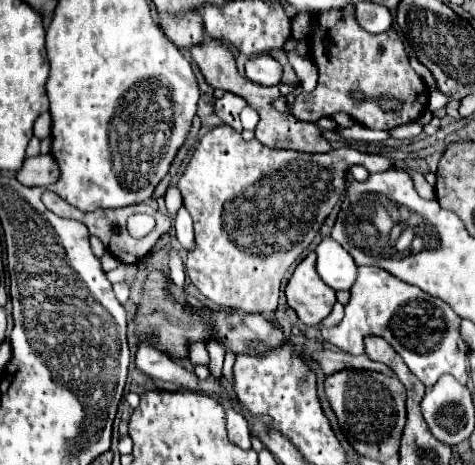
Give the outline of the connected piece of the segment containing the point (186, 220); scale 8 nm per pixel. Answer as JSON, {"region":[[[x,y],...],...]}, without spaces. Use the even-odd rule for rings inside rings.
{"region":[[[182,206],[174,219],[174,237],[184,249],[191,251],[195,247],[193,220]]]}

